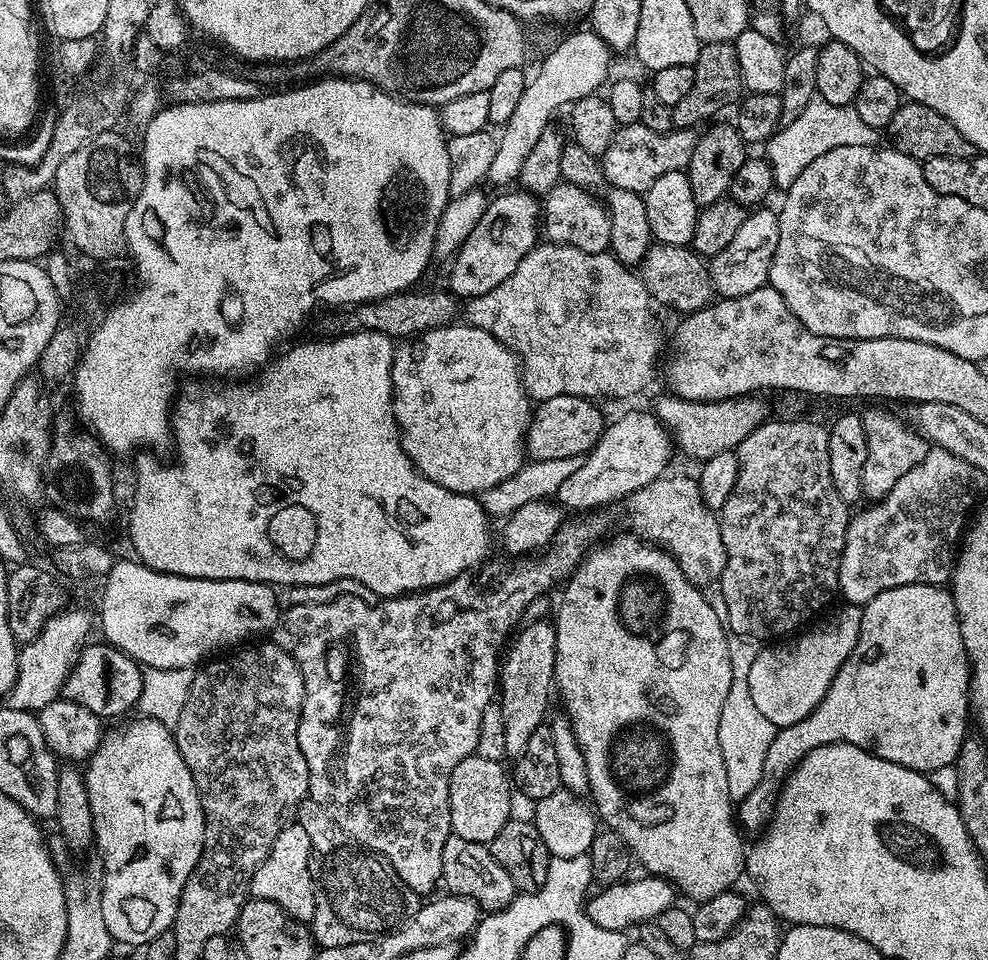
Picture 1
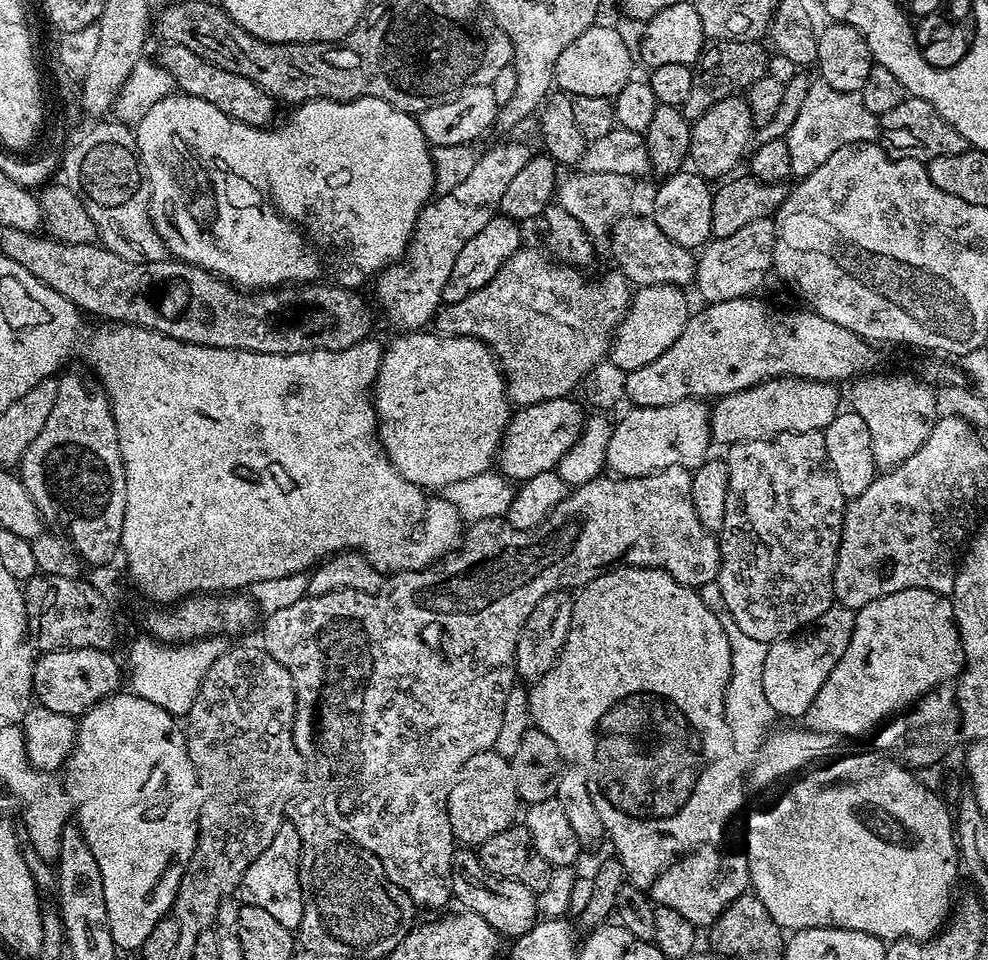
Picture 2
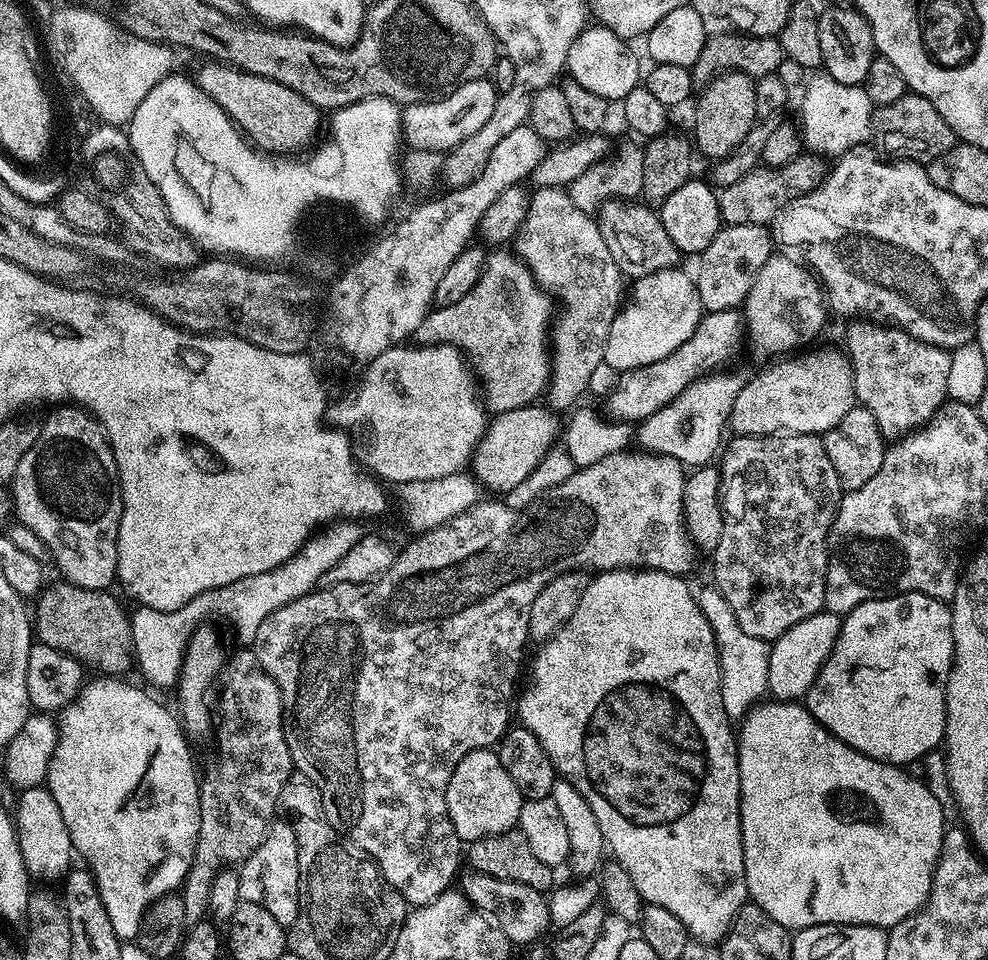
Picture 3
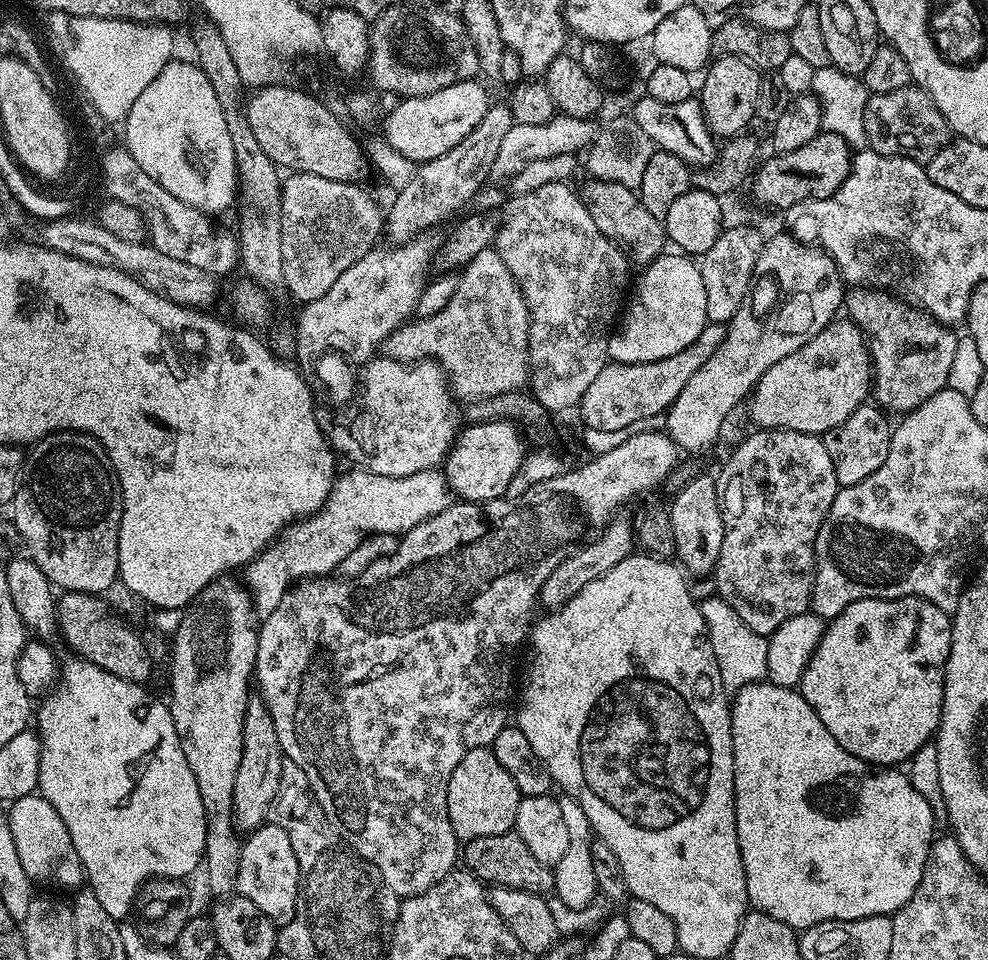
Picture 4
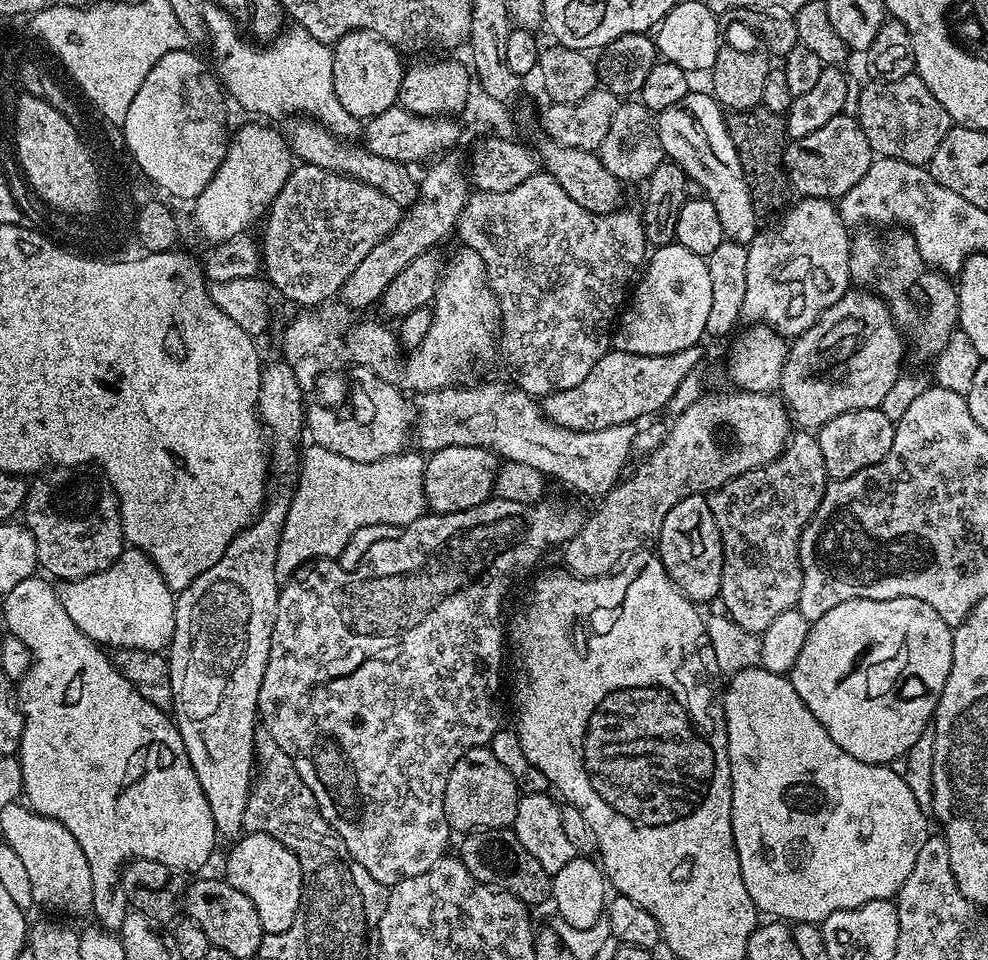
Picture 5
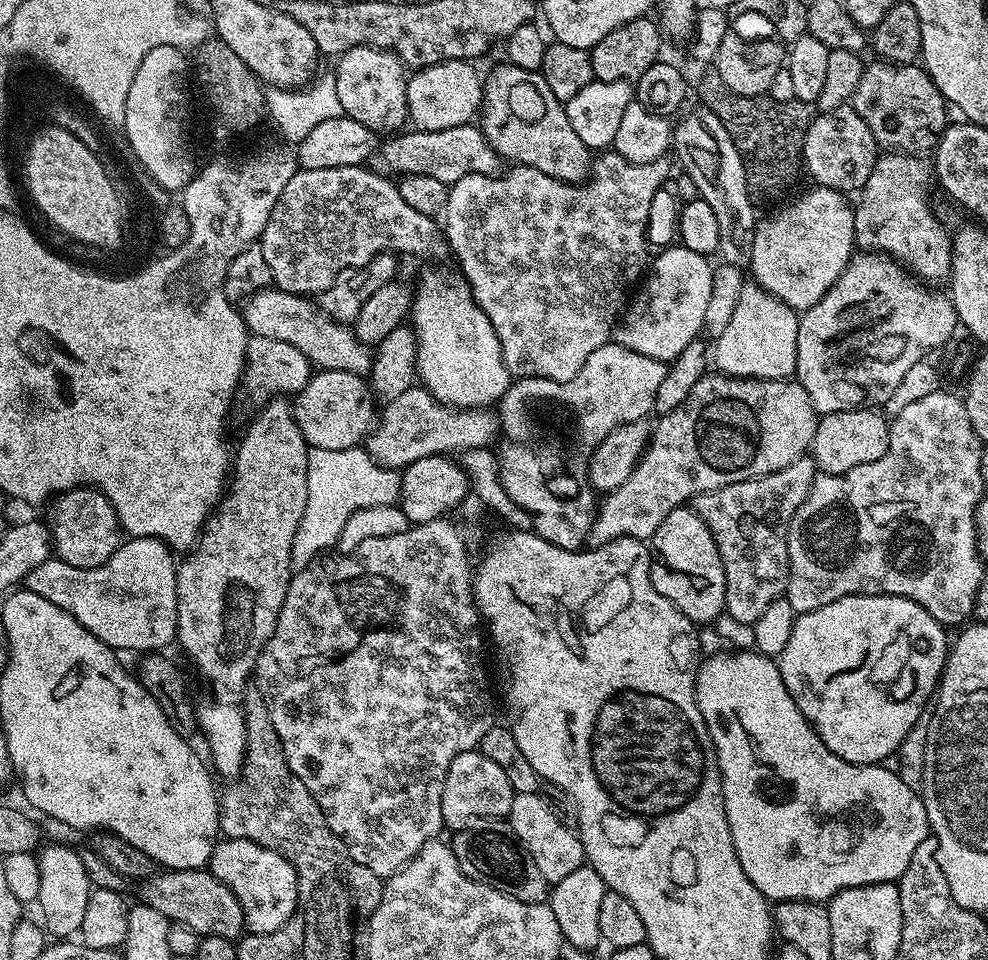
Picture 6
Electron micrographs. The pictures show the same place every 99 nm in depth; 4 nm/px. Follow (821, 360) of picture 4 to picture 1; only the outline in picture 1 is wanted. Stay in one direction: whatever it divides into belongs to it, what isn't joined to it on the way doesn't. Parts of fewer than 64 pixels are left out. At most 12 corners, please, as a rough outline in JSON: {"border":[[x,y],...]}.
{"border":[[755,395],[683,400],[654,415],[696,462],[739,448],[770,416]]}

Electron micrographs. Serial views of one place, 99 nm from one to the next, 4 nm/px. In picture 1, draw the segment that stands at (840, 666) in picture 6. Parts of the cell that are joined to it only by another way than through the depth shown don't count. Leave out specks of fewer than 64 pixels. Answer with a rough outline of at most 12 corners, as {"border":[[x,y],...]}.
{"border":[[951,591],[863,605],[858,642],[738,804],[759,833],[818,746],[955,765],[970,665]]}

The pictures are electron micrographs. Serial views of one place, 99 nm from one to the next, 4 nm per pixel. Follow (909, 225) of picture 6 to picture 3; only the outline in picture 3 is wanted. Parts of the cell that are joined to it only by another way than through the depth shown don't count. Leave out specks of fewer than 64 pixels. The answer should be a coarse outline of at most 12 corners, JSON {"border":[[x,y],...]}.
{"border":[[895,326],[844,332],[859,407],[885,441],[949,399],[952,353]]}

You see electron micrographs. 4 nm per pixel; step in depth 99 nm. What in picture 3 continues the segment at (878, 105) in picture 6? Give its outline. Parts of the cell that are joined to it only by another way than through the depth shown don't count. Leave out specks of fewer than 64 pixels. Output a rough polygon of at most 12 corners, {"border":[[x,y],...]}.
{"border":[[905,94],[872,113],[889,157],[938,158],[958,143],[926,98]]}

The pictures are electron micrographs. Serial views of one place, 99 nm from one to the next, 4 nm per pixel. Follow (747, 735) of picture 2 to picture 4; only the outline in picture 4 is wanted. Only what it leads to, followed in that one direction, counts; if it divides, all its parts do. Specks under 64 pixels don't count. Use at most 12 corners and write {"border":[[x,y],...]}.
{"border":[[719,594],[699,601],[729,693],[767,677],[768,637]]}

